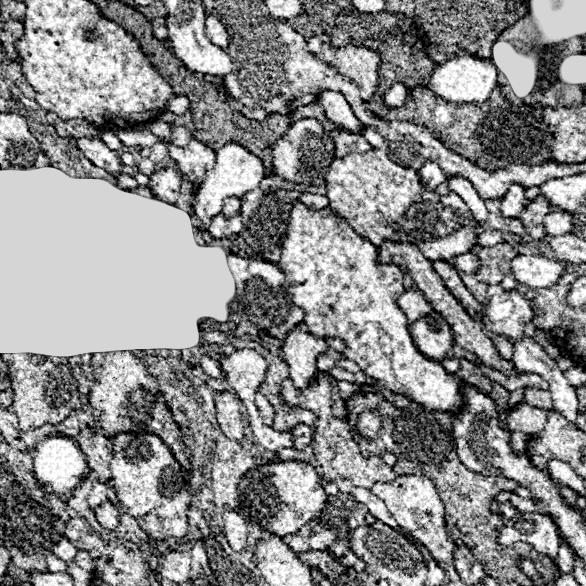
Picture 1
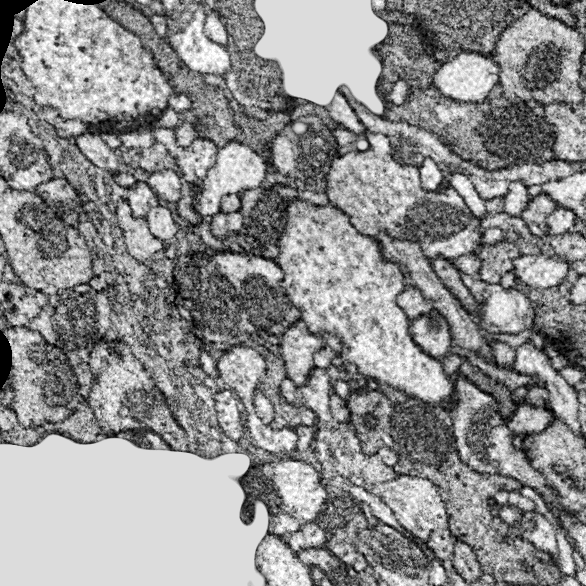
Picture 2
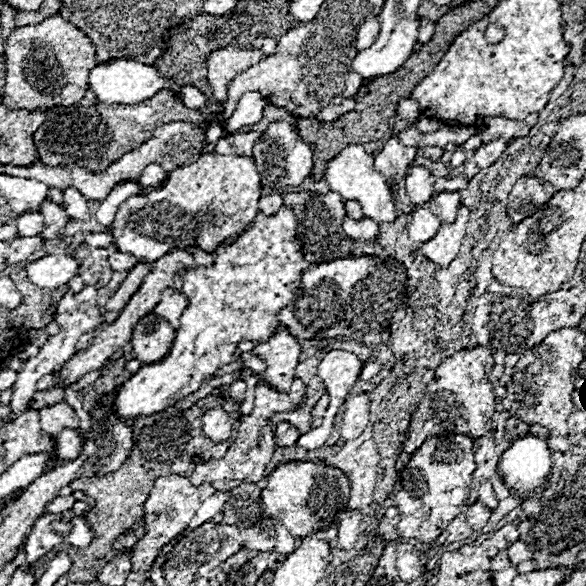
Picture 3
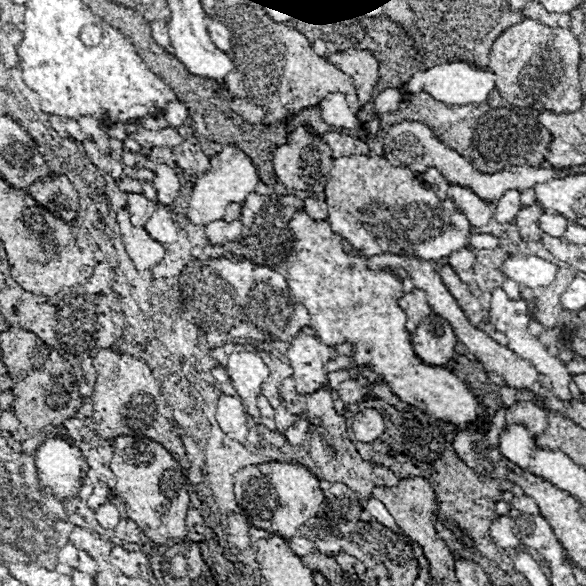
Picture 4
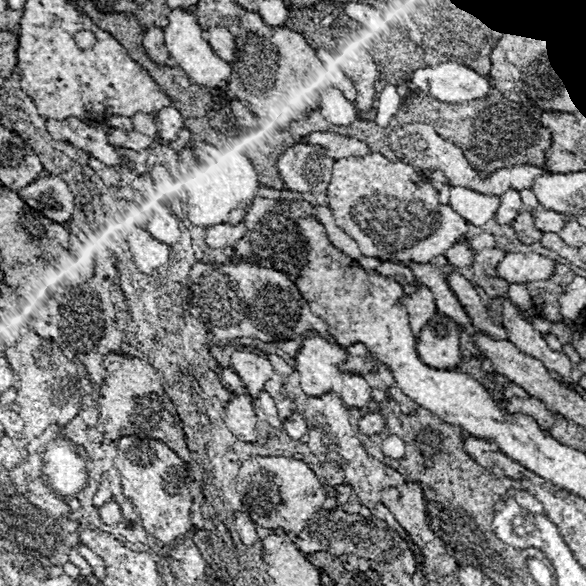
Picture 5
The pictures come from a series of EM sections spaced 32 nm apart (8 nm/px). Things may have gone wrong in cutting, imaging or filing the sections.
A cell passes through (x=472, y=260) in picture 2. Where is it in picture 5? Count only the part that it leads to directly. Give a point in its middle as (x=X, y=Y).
(x=459, y=255)

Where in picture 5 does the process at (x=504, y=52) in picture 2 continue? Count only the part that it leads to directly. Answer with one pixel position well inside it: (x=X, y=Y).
(x=540, y=67)

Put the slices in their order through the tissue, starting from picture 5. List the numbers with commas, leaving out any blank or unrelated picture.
5, 4, 3, 1, 2

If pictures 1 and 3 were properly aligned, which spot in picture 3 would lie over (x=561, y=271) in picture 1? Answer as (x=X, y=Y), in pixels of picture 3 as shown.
(x=24, y=271)

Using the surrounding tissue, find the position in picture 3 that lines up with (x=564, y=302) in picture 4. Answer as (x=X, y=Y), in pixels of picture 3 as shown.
(x=21, y=302)

